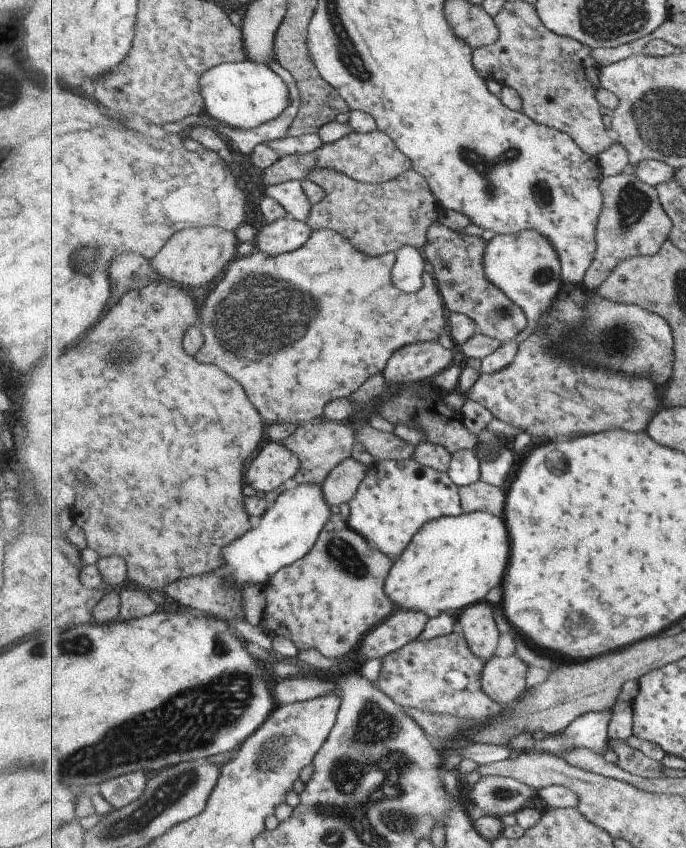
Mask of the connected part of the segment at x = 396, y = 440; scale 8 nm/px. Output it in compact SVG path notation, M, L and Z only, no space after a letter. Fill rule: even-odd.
M365 425L356 432L356 442L361 441L368 450L368 456L377 462L395 459L406 461L414 458L417 447L409 444L400 436L390 432L376 430L370 425Z

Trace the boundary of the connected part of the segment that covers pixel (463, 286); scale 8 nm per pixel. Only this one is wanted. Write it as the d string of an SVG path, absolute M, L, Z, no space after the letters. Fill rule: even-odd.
M434 222L428 230L428 241L423 248L426 259L434 266L434 277L440 287L448 313L463 313L477 323L479 333L499 339L502 343L515 340L527 328L527 316L501 287L488 279L484 256L489 241L451 230L441 222Z

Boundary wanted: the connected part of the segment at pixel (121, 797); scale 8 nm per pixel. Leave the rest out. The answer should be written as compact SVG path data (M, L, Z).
M135 771L107 779L98 786L97 790L113 808L122 809L143 796L149 777L146 772Z

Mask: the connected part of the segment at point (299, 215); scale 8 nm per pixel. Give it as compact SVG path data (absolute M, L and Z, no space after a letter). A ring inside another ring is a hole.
M291 181L265 188L265 196L280 202L289 217L307 222L312 212L312 202L303 188L302 181Z

